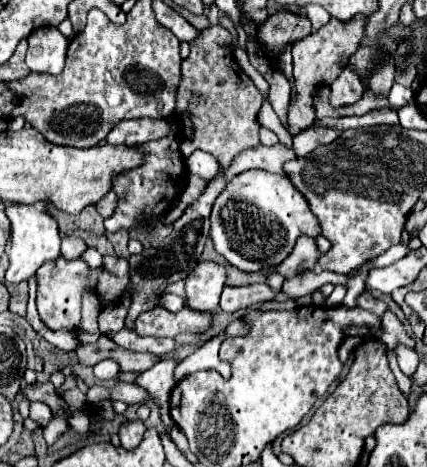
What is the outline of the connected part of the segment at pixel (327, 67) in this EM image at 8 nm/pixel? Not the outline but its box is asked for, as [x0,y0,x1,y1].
[289,16,367,136]

